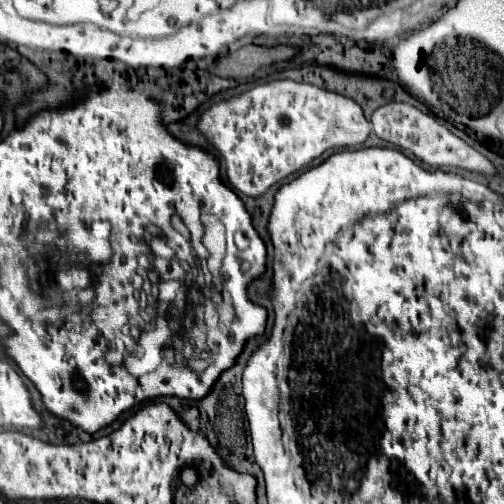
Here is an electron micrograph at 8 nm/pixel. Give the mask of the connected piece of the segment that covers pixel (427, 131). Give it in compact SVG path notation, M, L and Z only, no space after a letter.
M388 102L384 106L380 106L372 118L372 128L376 132L378 138L392 142L400 148L408 148L412 150L412 154L416 154L420 160L424 160L430 166L456 166L456 168L464 168L464 170L472 170L472 172L482 172L492 176L496 170L494 166L480 154L476 146L469 141L465 141L458 134L466 134L457 129L446 120L438 118L438 116L430 116L418 108L414 108L412 104L406 102Z

